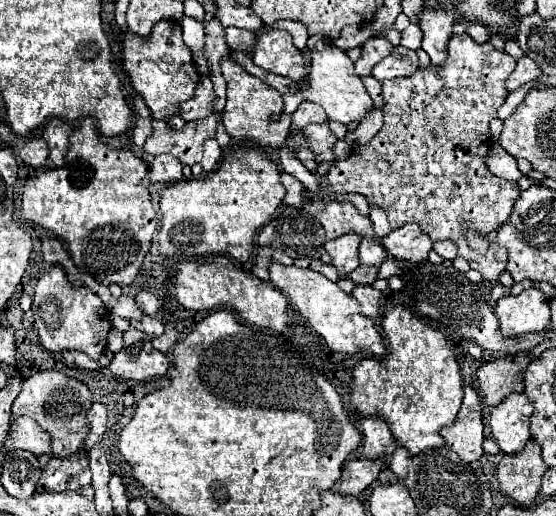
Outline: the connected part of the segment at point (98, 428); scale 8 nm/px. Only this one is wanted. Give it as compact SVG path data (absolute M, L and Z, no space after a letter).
M94 402L90 412L88 412L88 422L90 422L90 432L88 432L88 438L86 438L86 444L82 448L82 452L90 450L94 444L98 444L104 436L104 430L106 430L106 414L108 414L108 408L106 404L102 402Z

